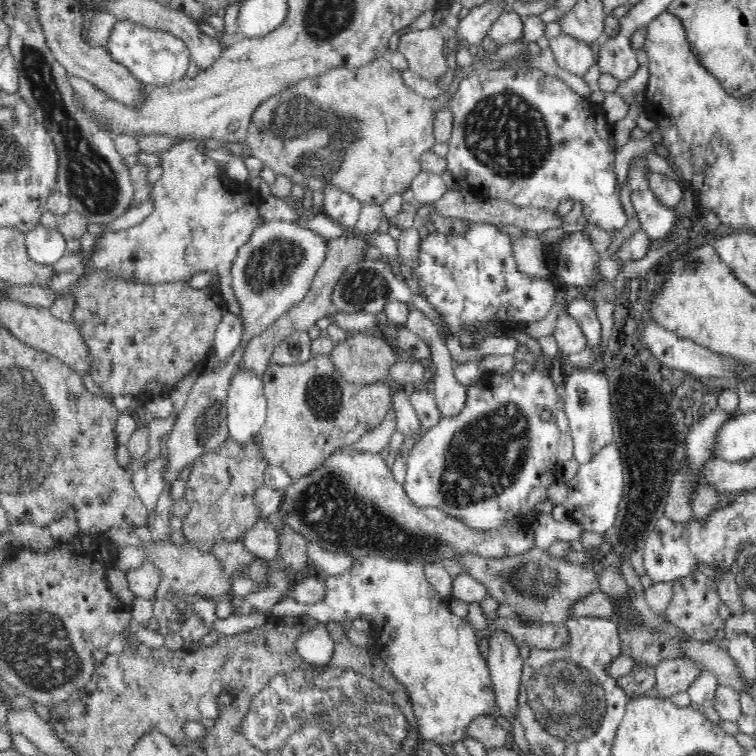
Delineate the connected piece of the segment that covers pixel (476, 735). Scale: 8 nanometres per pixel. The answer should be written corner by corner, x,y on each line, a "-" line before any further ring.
493,714
474,718
466,730
472,739
480,741
486,749
496,749
510,744
510,734
498,724

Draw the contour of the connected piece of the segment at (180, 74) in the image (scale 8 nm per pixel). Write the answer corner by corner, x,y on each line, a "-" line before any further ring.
117,20
106,45
110,57
125,66
144,85
168,85
185,77
190,61
186,43
164,30
152,30
130,20

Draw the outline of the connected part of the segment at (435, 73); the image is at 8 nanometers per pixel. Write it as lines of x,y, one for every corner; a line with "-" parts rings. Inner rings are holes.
431,26
423,30
414,30
404,33
398,40
398,51
404,55
408,61
407,67
415,72
422,79
430,80
435,83
438,78
449,77
447,58
444,57
444,36
442,32

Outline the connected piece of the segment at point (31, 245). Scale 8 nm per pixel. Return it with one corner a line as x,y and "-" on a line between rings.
38,223
25,233
27,254
33,262
52,266
67,252
66,239
58,229

